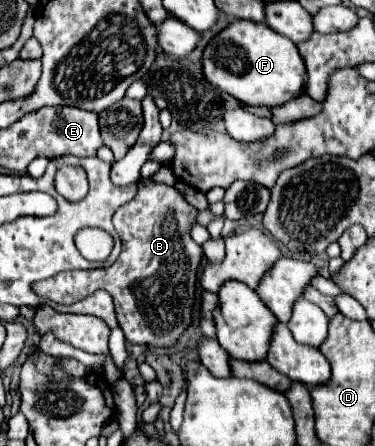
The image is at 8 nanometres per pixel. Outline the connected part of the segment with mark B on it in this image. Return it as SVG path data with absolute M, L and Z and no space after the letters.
M148 178L144 186L138 186L136 198L114 214L114 228L122 240L122 252L112 266L60 272L54 278L38 282L34 290L58 304L74 304L102 288L114 300L116 318L128 342L172 346L190 324L196 272L202 260L202 248L190 238L194 220L196 208L184 202L184 196L176 188L156 184Z

